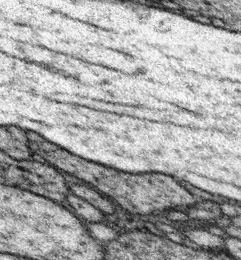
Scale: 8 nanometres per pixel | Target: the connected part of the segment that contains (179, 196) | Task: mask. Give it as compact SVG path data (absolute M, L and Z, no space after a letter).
M26 131L28 146L32 153L43 157L48 161L49 165L53 165L56 169L62 169L69 175L87 181L92 187L96 188L100 194L106 194L115 204L121 206L124 210L138 215L162 215L165 210L177 210L186 212L189 206L198 206L199 199L191 195L183 185L179 185L173 177L169 175L161 175L161 173L141 173L141 175L131 175L131 173L121 173L85 159L79 159L75 155L71 155L69 151L57 147L55 143L45 141L41 135Z

